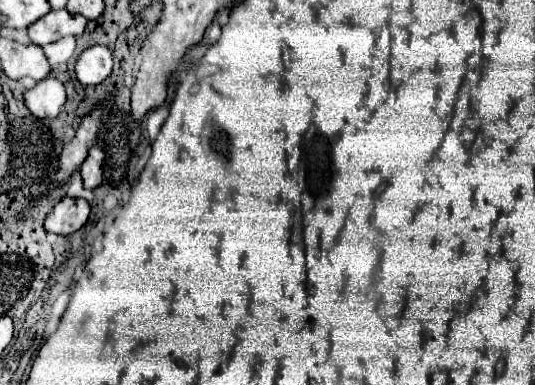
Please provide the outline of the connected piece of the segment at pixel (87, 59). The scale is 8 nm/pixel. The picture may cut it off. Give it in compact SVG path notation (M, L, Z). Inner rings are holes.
M105 46L87 48L75 64L77 80L81 82L83 88L101 84L111 74L111 68L113 68L113 52Z

